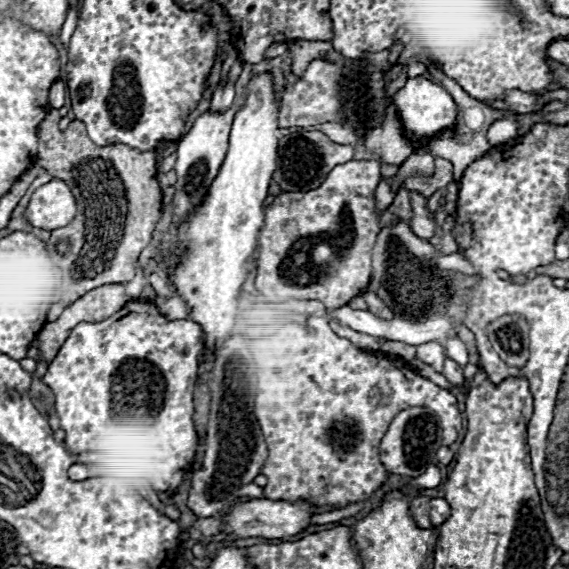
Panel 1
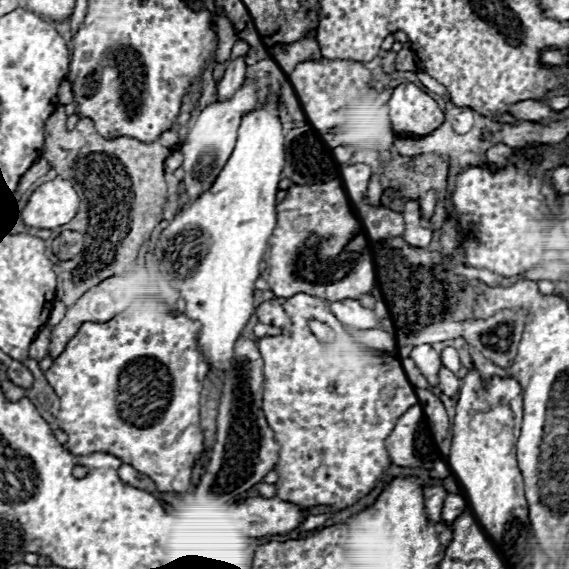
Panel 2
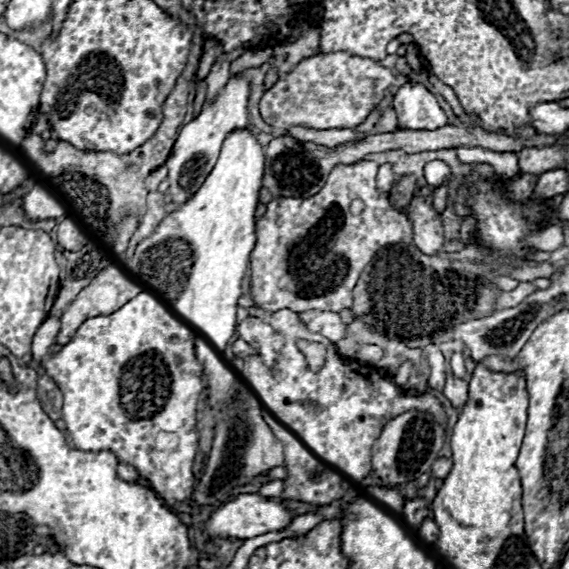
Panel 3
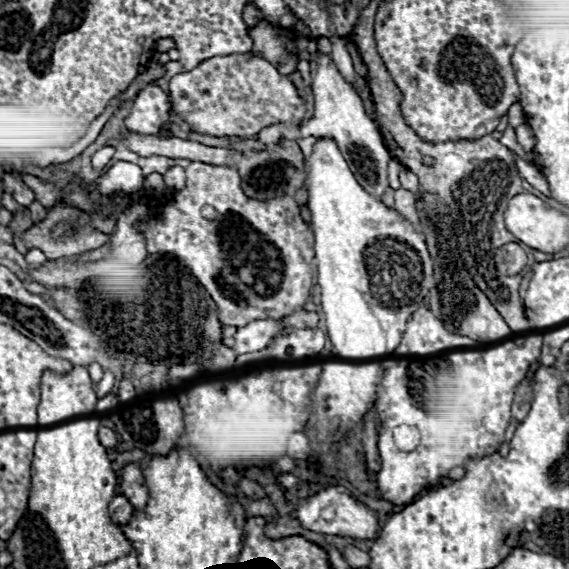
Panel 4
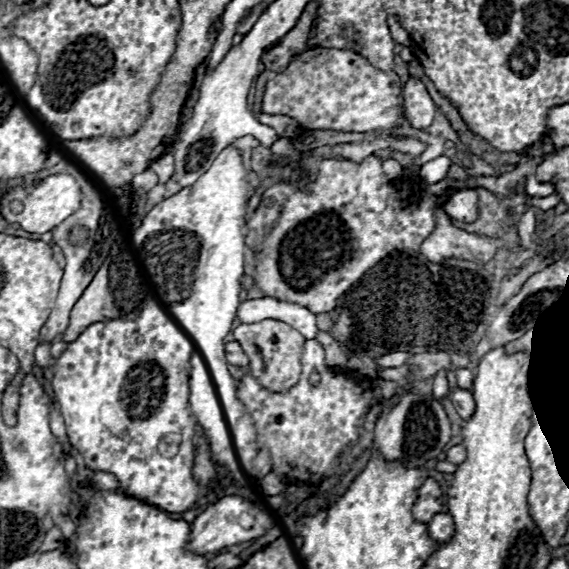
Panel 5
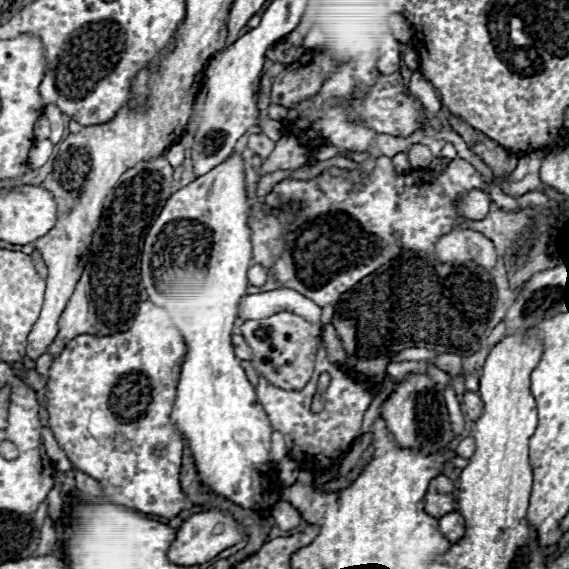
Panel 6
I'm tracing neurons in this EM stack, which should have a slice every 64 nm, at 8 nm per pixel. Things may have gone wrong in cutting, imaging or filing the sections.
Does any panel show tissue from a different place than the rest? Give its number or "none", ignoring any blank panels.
none

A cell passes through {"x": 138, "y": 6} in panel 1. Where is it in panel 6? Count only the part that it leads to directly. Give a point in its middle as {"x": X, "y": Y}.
{"x": 94, "y": 49}

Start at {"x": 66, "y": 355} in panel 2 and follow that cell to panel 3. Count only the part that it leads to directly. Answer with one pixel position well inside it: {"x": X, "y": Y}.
{"x": 126, "y": 378}

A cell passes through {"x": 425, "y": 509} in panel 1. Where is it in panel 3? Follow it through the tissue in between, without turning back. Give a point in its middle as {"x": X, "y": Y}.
{"x": 414, "y": 512}

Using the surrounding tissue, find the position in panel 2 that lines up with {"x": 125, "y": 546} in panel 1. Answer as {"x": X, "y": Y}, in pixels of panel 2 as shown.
{"x": 130, "y": 543}

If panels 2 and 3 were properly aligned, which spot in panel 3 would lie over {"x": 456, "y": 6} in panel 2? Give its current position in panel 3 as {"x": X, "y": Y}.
{"x": 462, "y": 5}

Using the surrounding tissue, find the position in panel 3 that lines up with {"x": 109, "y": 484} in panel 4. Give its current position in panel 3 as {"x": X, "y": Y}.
{"x": 442, "y": 512}

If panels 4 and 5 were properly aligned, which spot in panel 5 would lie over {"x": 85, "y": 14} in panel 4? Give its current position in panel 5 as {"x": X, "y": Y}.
{"x": 481, "y": 12}

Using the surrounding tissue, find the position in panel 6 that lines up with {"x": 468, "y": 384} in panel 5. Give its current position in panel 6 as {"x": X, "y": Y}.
{"x": 473, "y": 381}

